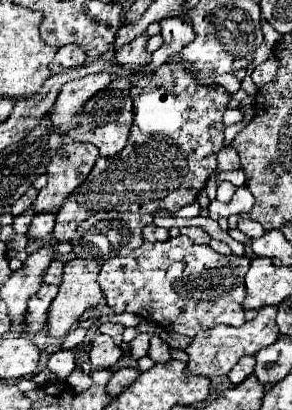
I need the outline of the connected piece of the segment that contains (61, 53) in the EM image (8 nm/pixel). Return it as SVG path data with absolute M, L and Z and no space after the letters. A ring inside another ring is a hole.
M68 44L56 52L50 70L52 70L52 74L56 74L56 72L64 72L72 66L80 66L84 62L86 62L86 52L76 44Z

